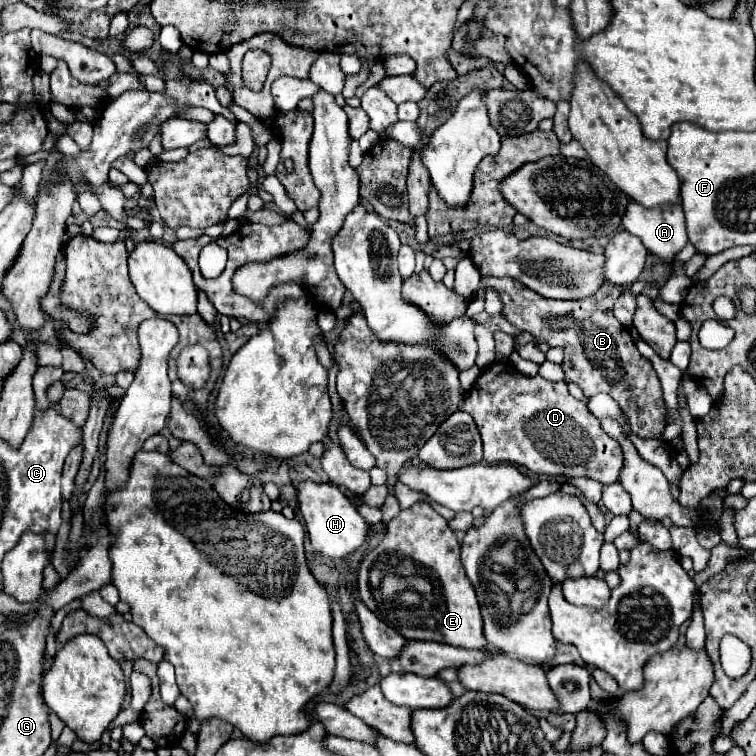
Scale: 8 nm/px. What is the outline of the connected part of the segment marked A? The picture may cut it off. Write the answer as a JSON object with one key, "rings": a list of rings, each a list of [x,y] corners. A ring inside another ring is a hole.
{"rings":[[[629,202],[623,216],[623,226],[627,232],[637,236],[651,254],[667,262],[673,260],[673,254],[687,244],[685,216],[679,204],[657,210]]]}

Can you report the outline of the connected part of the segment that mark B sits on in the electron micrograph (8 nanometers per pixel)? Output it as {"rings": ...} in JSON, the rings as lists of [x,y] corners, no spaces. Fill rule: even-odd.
{"rings":[[[481,276],[481,288],[495,290],[503,304],[503,318],[523,332],[529,332],[539,342],[561,346],[565,350],[563,372],[575,382],[585,396],[607,392],[629,416],[631,430],[639,438],[659,438],[665,430],[665,404],[659,378],[647,358],[639,354],[625,326],[617,322],[611,308],[621,290],[613,284],[603,284],[601,290],[583,300],[549,300],[537,292],[513,282],[513,278]],[[527,300],[533,300],[527,304]]]}

